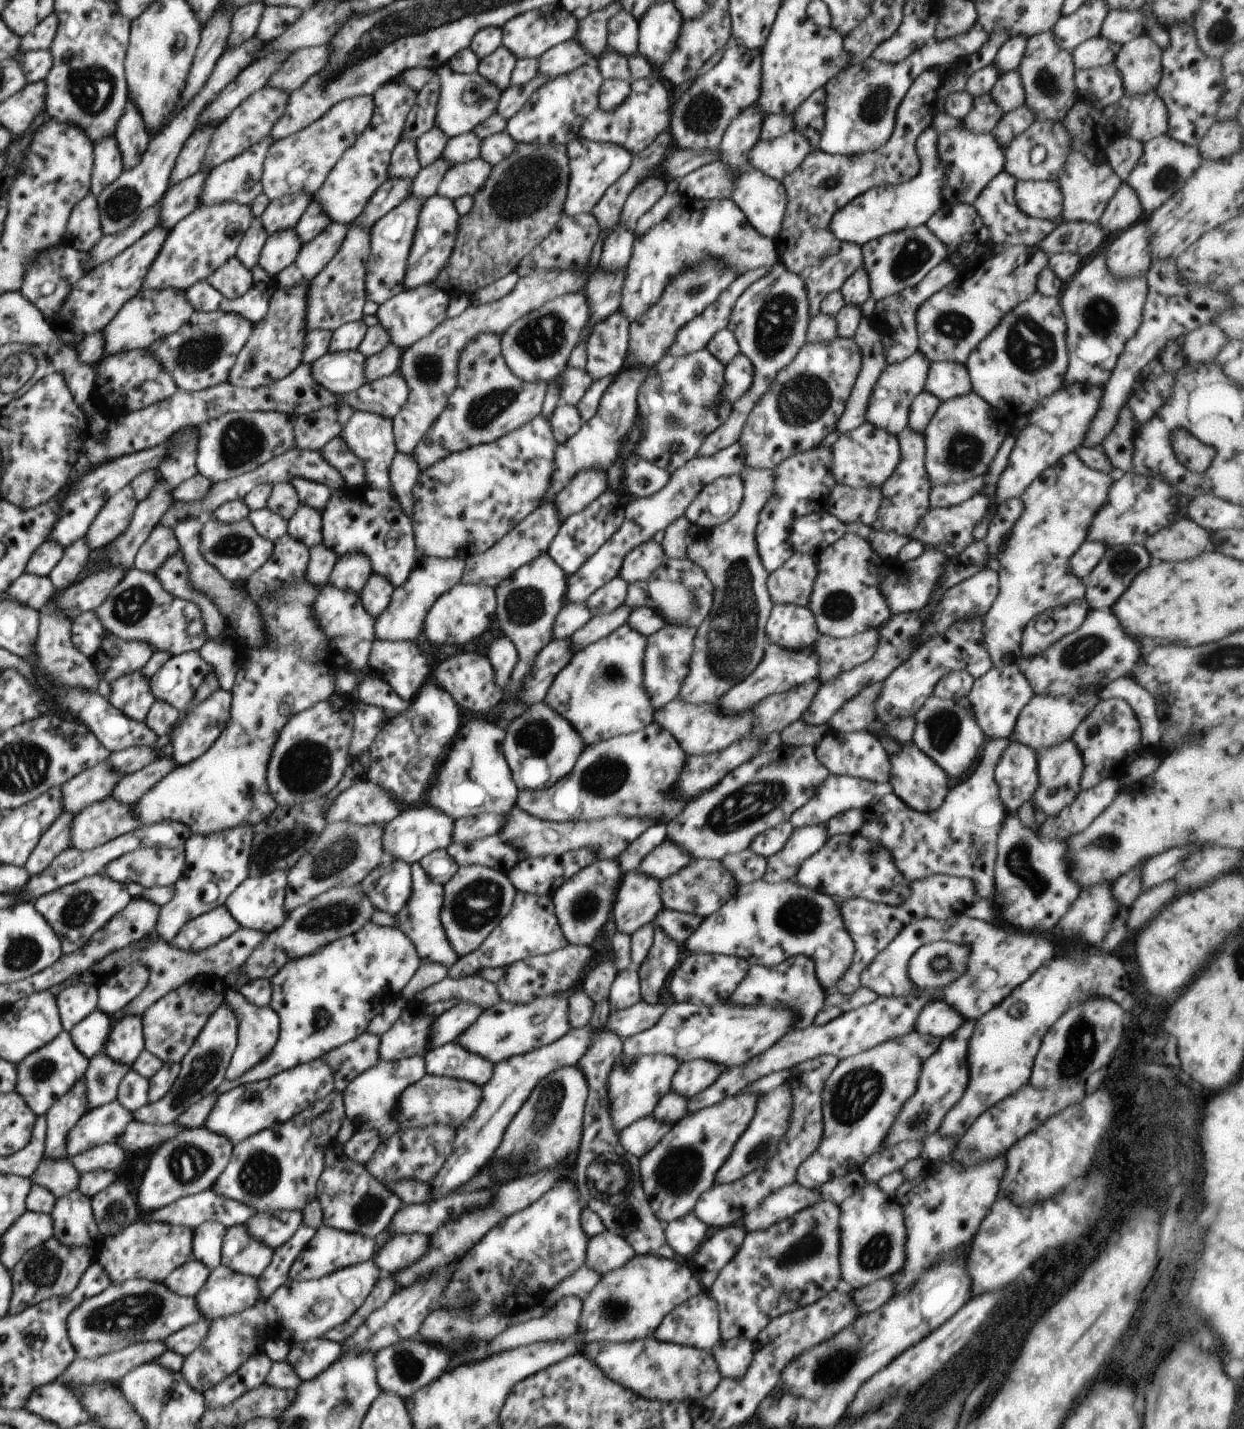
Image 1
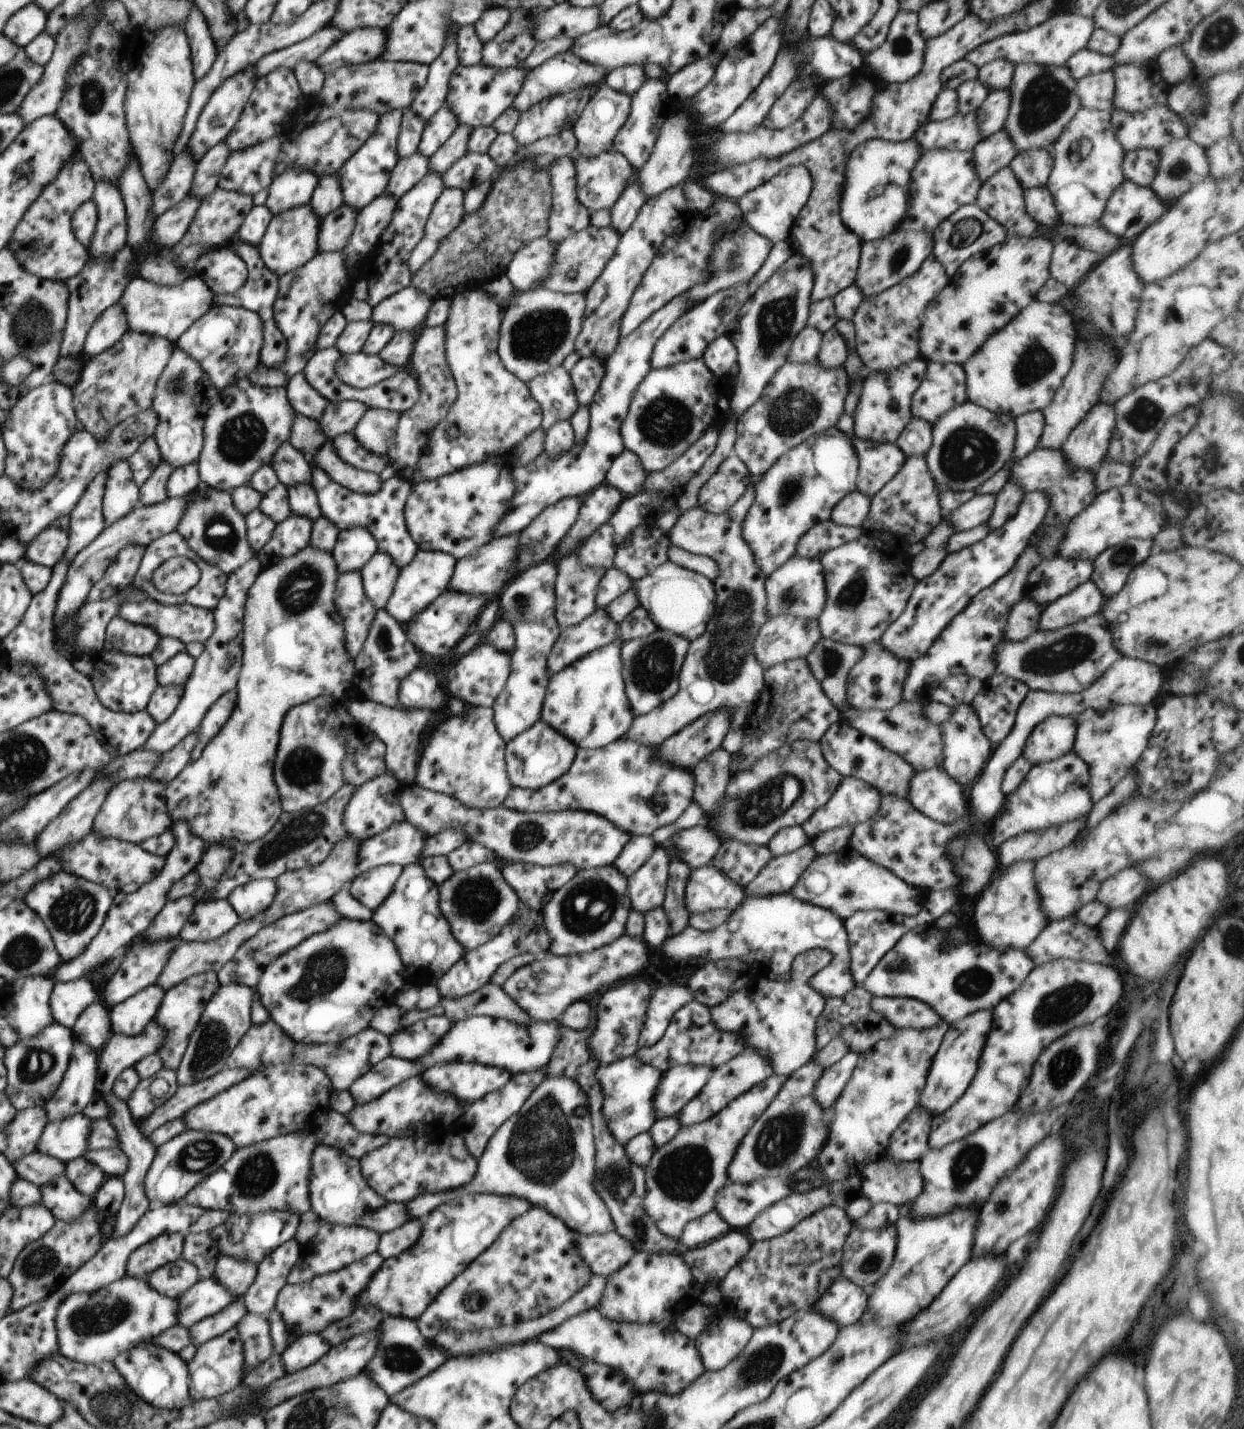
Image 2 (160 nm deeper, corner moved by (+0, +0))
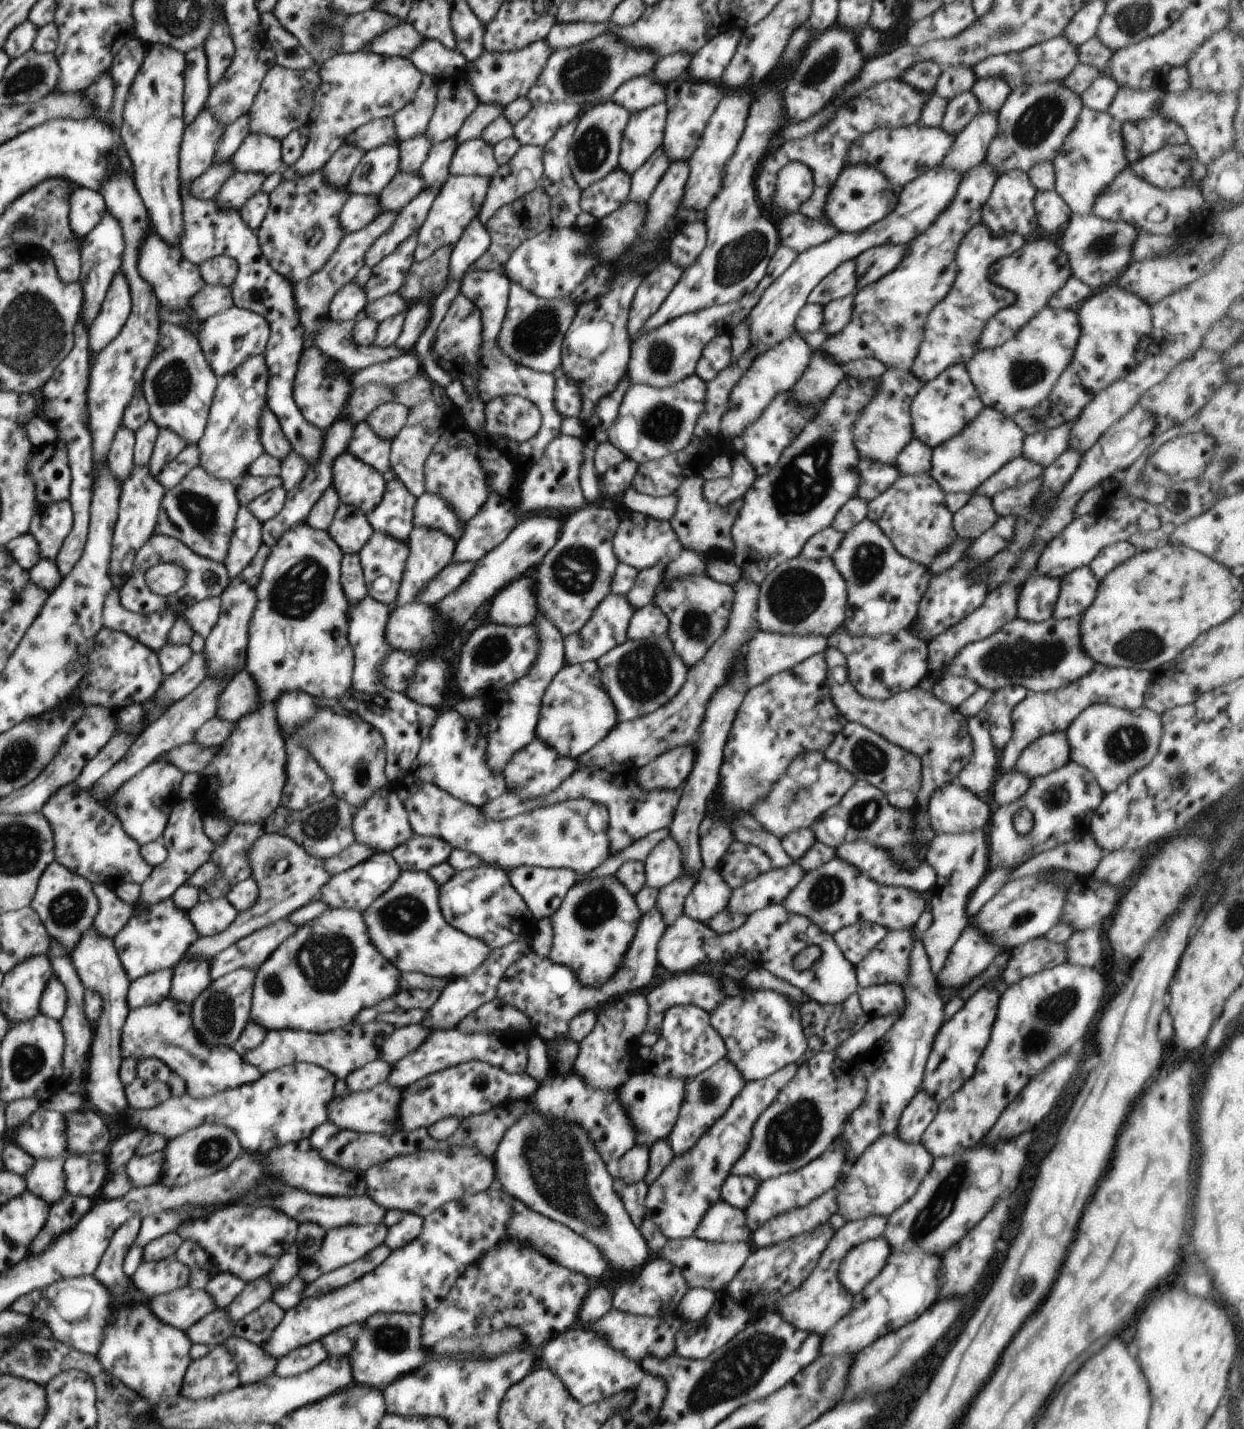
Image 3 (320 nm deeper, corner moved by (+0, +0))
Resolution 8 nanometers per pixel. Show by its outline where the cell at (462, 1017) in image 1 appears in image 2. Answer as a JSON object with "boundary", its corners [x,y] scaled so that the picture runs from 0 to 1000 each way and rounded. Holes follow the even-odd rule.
{"boundary":[[[359,710],[344,712],[334,714],[326,720],[318,721],[314,725],[314,738],[316,740],[334,742],[340,739],[360,722],[363,713]]]}

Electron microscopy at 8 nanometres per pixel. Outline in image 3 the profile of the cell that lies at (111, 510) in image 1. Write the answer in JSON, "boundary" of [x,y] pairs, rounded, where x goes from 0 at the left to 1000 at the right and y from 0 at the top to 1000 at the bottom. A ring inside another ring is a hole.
{"boundary":[[[95,298],[93,305],[90,308],[90,314],[88,314],[86,323],[87,328],[88,328],[88,332],[92,332],[95,334],[96,340],[106,332],[106,328],[108,328],[108,311],[109,302],[103,301],[101,298]]]}

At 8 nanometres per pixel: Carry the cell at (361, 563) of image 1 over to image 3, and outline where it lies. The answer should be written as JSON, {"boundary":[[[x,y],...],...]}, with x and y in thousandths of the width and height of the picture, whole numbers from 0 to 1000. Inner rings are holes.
{"boundary":[[[277,352],[272,354],[268,364],[263,372],[272,381],[276,389],[288,388],[291,385],[291,382],[301,374],[301,371],[294,362],[294,359],[288,357],[286,354]]]}

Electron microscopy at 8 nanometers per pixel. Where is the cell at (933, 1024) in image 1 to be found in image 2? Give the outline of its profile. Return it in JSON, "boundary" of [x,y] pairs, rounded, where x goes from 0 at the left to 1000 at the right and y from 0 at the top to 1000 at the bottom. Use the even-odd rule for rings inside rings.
{"boundary":[[[701,698],[700,707],[709,710],[720,721],[748,719],[756,715],[756,711],[743,701],[733,698]]]}

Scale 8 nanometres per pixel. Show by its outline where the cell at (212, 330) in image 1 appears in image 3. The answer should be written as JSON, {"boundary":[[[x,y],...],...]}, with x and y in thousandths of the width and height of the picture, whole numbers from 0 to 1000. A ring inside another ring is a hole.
{"boundary":[[[187,215],[173,221],[169,221],[161,227],[161,232],[156,235],[173,263],[180,263],[190,256],[196,255],[198,251],[211,248],[217,236],[216,227],[208,219],[196,215]]]}

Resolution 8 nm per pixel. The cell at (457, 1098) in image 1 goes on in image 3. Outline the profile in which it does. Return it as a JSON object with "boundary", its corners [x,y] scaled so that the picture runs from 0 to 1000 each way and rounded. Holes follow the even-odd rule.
{"boundary":[[[311,758],[305,759],[305,760],[302,760],[302,761],[299,761],[299,763],[291,763],[291,764],[281,764],[278,763],[275,767],[269,767],[268,770],[264,773],[264,783],[264,785],[268,785],[272,789],[275,789],[275,791],[281,791],[284,792],[297,792],[300,794],[315,794],[317,791],[319,792],[322,792],[318,789],[320,788],[319,784],[319,777],[320,774],[322,770],[322,762],[322,761],[315,761]]]}

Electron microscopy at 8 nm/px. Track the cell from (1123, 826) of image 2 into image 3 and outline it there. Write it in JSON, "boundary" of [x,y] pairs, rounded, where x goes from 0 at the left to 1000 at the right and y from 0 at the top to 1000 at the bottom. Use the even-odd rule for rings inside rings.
{"boundary":[[[834,613],[818,614],[804,621],[804,624],[789,634],[789,637],[780,642],[781,648],[786,648],[789,654],[801,662],[814,664],[830,657],[834,657],[854,644],[854,633],[857,623],[849,621],[846,617],[836,619]]]}

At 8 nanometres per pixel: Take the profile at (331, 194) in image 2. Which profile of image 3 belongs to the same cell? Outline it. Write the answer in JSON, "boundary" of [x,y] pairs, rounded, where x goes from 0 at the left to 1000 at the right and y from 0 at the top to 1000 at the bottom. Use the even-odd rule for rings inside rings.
{"boundary":[[[276,100],[265,111],[265,113],[259,118],[262,129],[265,132],[270,132],[270,133],[280,131],[280,127],[293,108],[293,105]]]}

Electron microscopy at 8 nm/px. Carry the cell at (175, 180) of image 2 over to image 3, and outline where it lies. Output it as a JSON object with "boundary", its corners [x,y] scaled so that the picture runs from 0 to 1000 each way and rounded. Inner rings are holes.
{"boundary":[[[166,75],[151,87],[144,104],[143,126],[146,130],[154,129],[170,115],[174,101],[182,90]]]}

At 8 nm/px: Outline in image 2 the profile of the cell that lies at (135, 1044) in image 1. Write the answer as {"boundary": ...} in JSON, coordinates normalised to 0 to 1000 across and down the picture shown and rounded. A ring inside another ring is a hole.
{"boundary":[[[125,688],[117,689],[108,697],[88,705],[92,723],[108,725],[114,724],[120,714],[125,712],[133,693]]]}

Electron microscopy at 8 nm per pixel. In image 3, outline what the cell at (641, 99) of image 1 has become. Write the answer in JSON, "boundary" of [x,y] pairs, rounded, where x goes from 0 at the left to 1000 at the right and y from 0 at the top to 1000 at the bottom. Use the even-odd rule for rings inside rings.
{"boundary":[[[535,71],[507,80],[498,99],[498,118],[504,122],[514,119],[532,101],[537,76]]]}

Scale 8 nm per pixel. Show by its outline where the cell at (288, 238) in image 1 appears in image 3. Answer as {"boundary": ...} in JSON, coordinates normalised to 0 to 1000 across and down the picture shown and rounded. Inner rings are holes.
{"boundary":[[[259,119],[235,126],[226,126],[223,132],[216,136],[215,148],[206,162],[209,175],[218,188],[235,199],[256,190],[278,165],[272,158],[272,151],[277,140],[282,136],[280,131],[265,132]]]}

